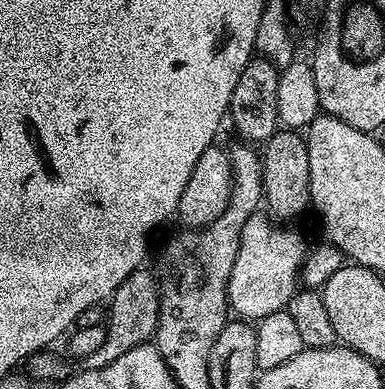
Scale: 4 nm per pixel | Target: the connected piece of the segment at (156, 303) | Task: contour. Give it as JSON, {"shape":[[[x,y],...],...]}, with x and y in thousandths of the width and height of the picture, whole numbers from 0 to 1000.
{"shape":[[[366,684],[351,699],[340,699],[317,725],[312,753],[288,774],[286,799],[275,812],[281,866],[244,910],[234,910],[216,925],[221,949],[273,946],[286,931],[306,931],[327,900],[348,900],[348,889],[382,884],[405,861],[405,841],[416,833],[416,766],[421,758],[418,733],[405,733],[405,720],[382,699],[382,686]]]}

